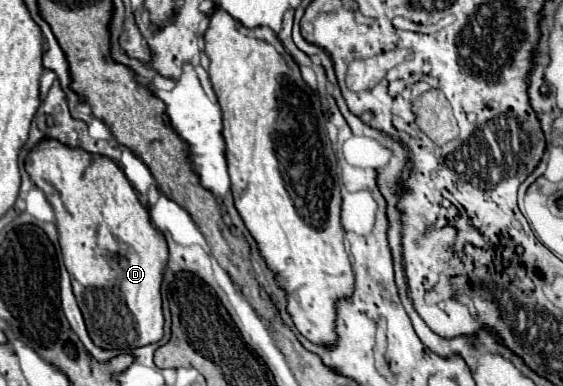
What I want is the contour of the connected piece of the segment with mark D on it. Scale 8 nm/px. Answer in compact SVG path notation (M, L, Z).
M43 139L25 157L25 171L35 187L45 193L55 211L65 267L71 275L73 293L83 311L91 339L103 349L117 349L121 353L131 353L141 345L159 341L163 337L159 289L167 261L167 241L153 225L147 207L139 201L135 187L119 165L105 155L95 155L81 147L69 147L59 139Z

